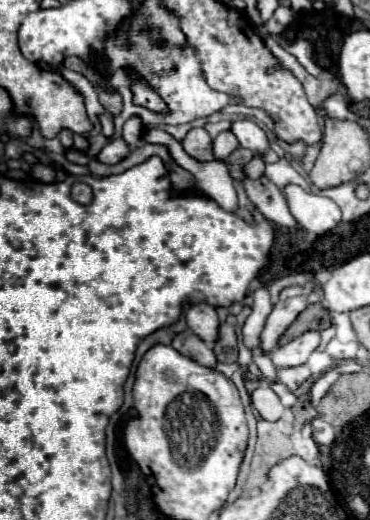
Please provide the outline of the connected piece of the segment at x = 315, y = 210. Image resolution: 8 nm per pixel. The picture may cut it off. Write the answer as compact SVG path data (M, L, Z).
M287 184L283 194L287 198L289 212L307 232L325 234L341 222L339 206L321 194L307 192L297 184Z

